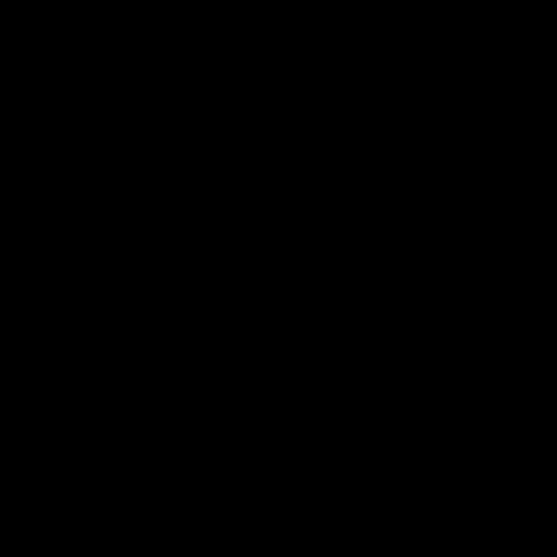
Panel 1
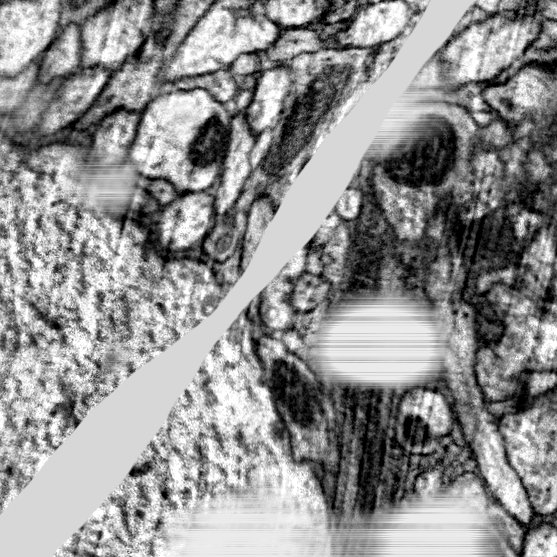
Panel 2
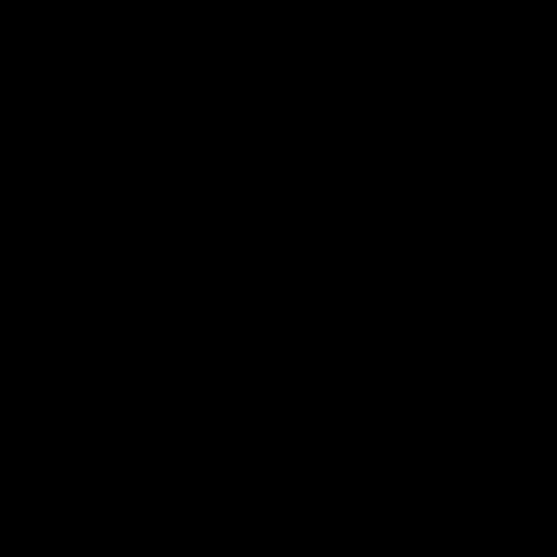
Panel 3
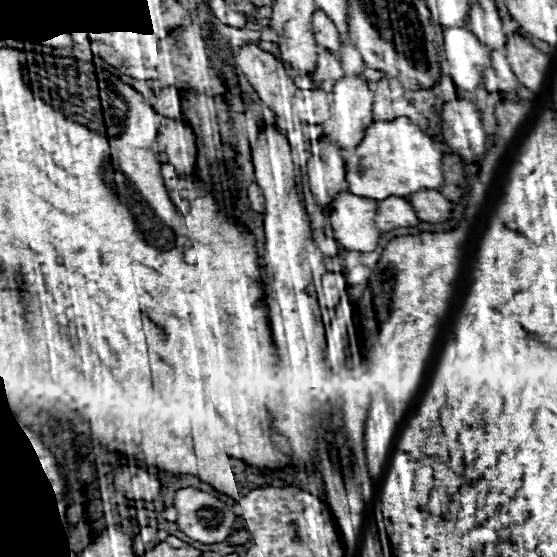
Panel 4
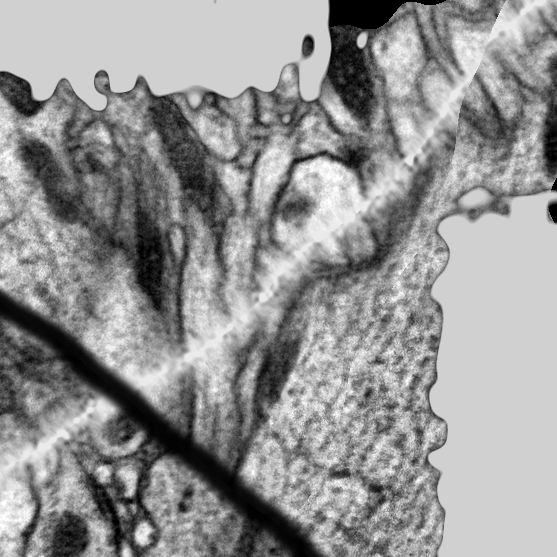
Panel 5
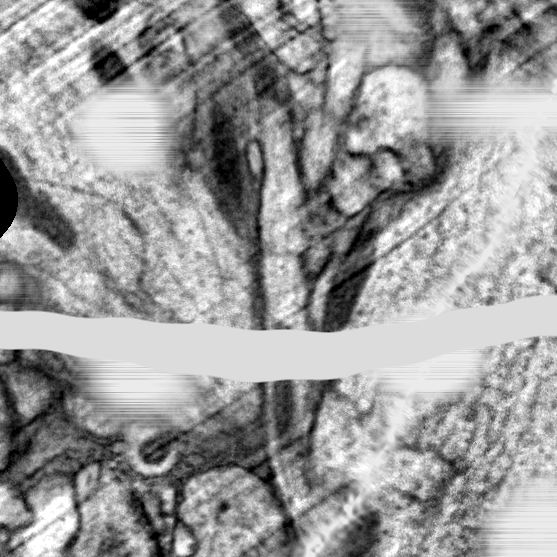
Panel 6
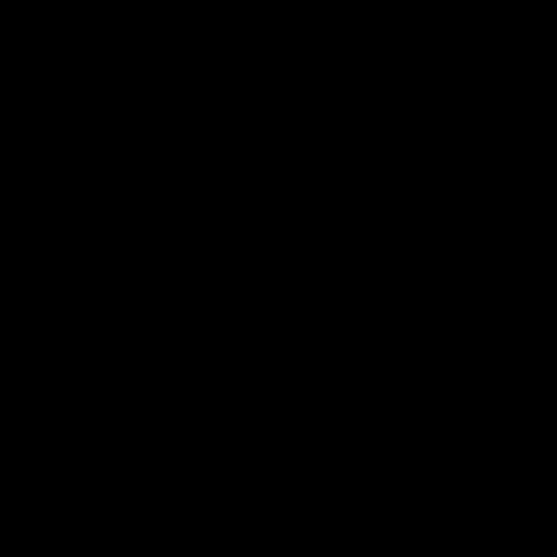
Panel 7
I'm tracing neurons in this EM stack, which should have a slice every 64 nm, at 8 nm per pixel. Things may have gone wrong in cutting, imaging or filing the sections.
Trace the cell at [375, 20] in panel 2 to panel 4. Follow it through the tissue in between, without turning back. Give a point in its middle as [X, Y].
[310, 105]

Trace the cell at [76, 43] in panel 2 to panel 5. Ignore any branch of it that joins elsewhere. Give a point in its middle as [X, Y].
[436, 92]

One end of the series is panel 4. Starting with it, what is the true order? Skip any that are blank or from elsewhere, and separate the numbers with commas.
4, 6, 5, 2

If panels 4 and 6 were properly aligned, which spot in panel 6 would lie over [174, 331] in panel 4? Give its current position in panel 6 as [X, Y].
[155, 237]

